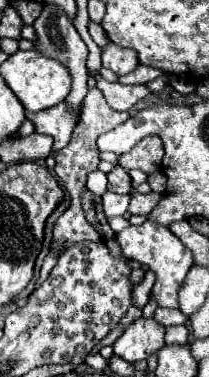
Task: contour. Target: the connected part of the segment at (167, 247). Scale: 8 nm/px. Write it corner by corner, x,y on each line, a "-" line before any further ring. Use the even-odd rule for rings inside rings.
146,220
140,226
128,226
122,232
116,234
116,242
122,248
122,254
130,260
142,262
156,274
156,282
152,288
152,298
160,308
178,308
178,288
182,286
192,262
192,252
172,234
168,232
168,226
162,226
158,222

